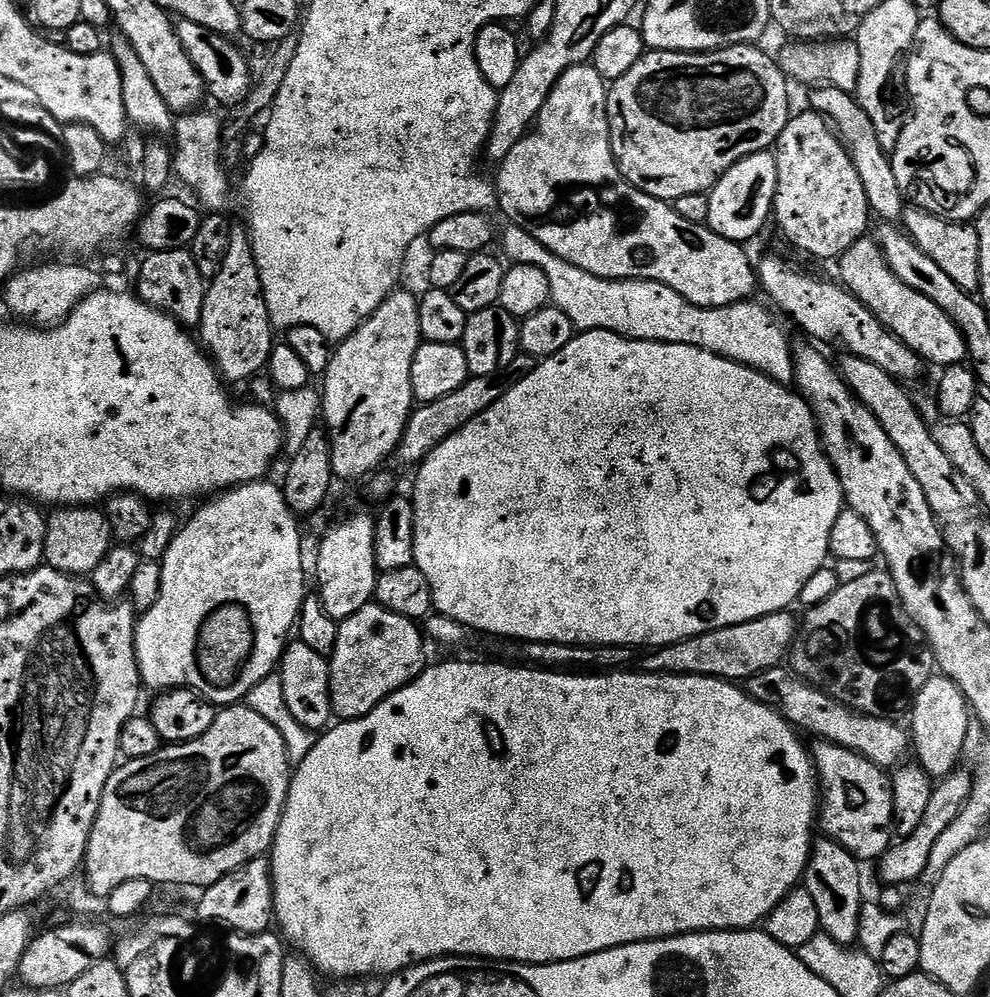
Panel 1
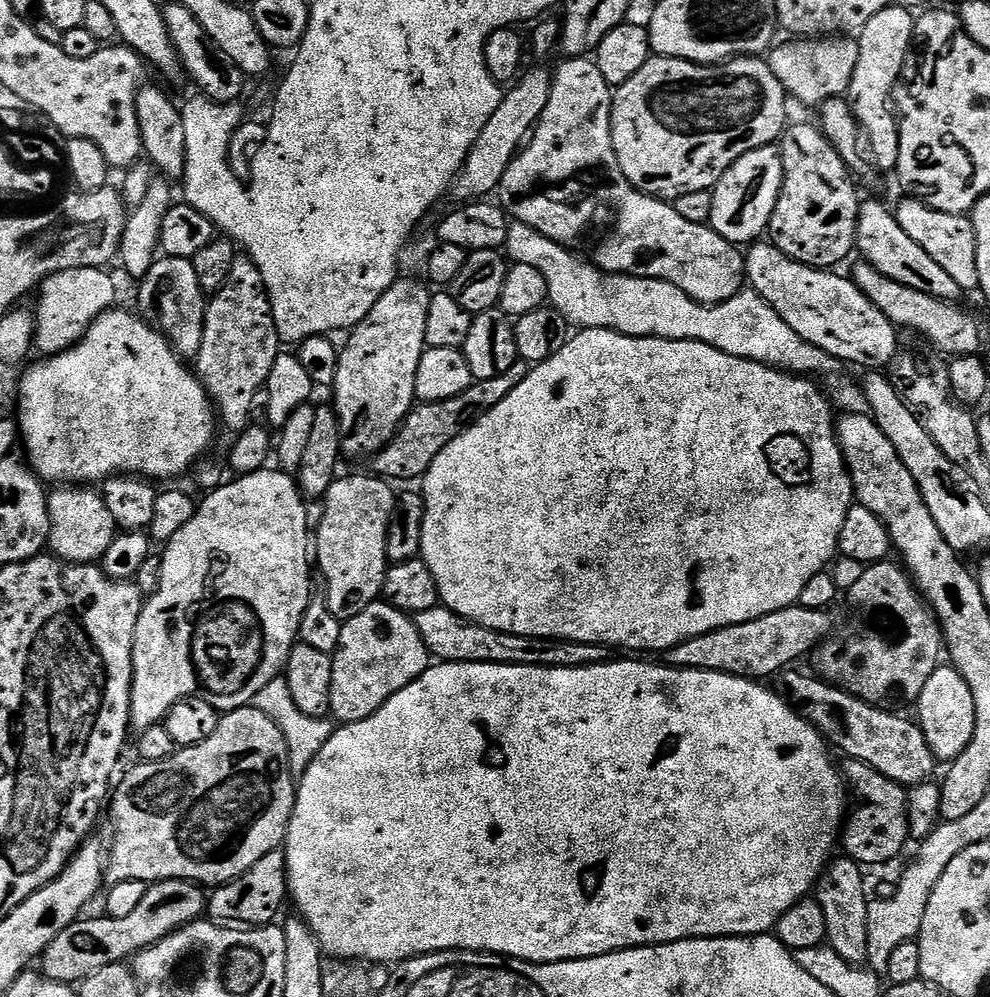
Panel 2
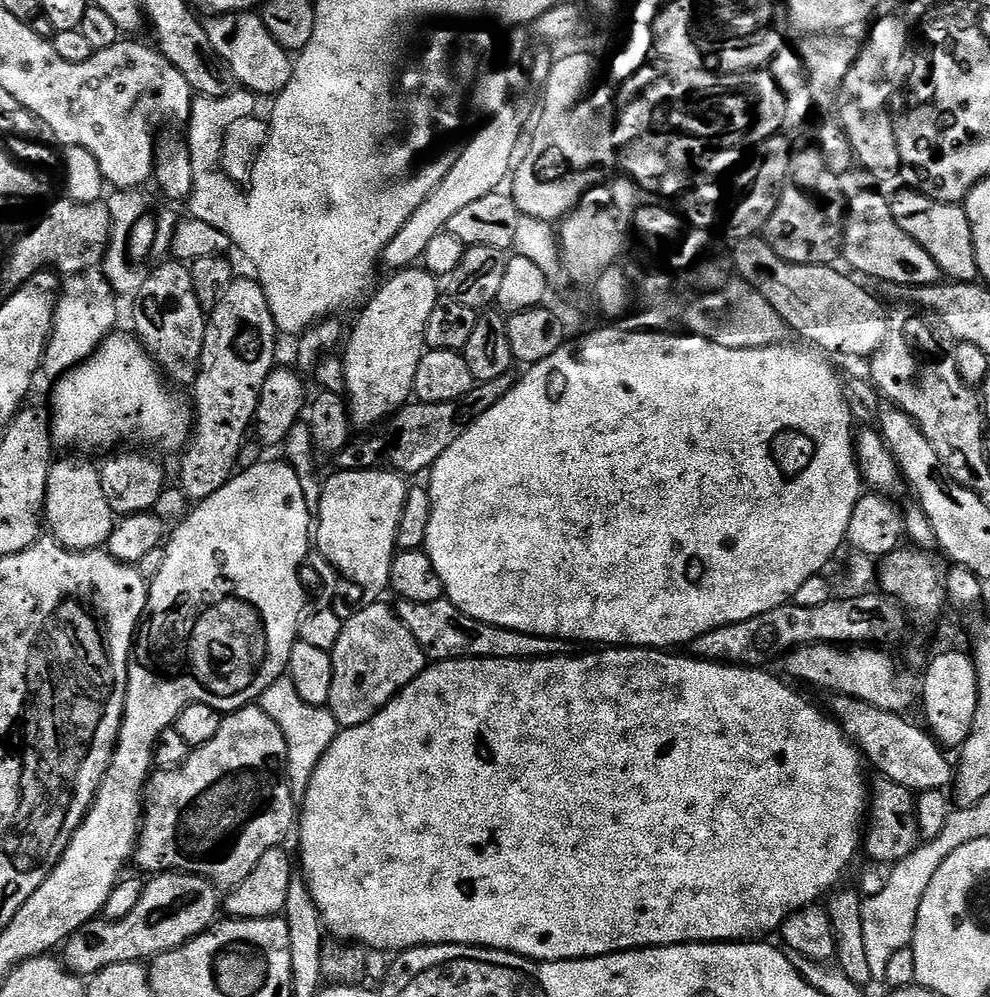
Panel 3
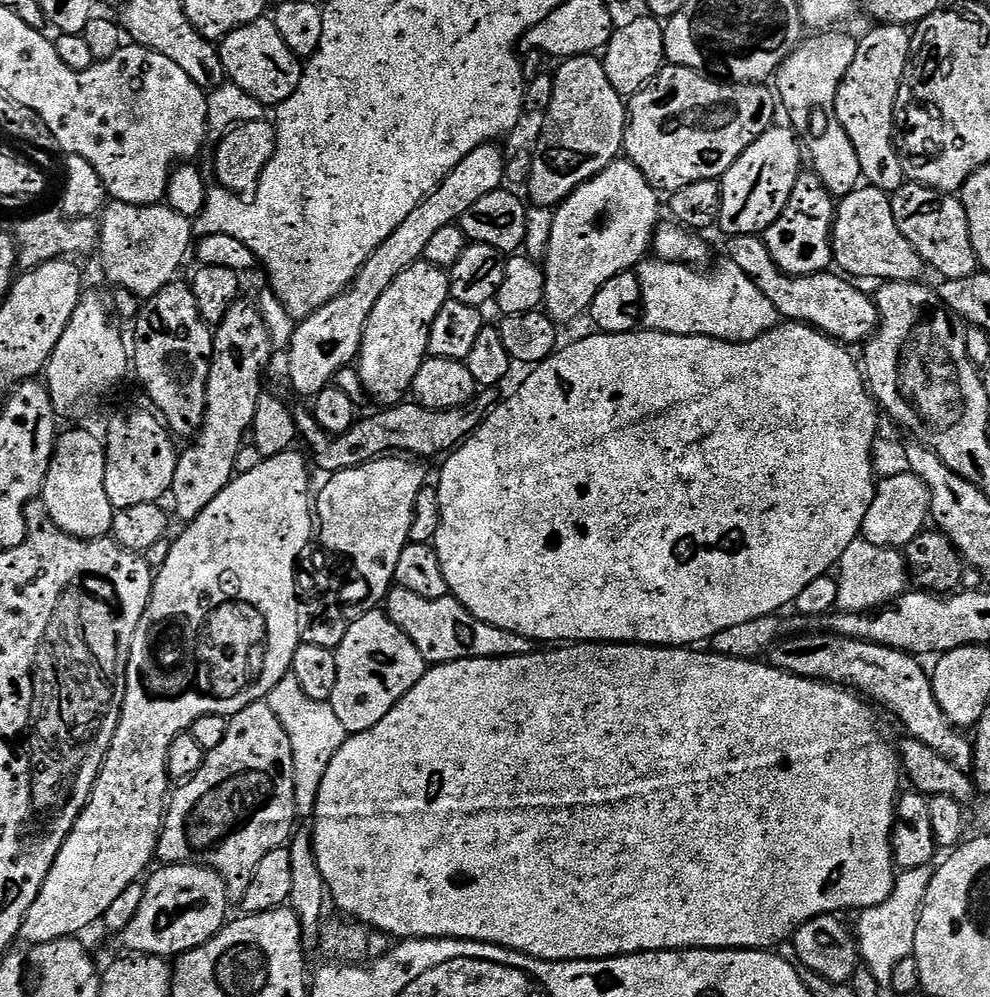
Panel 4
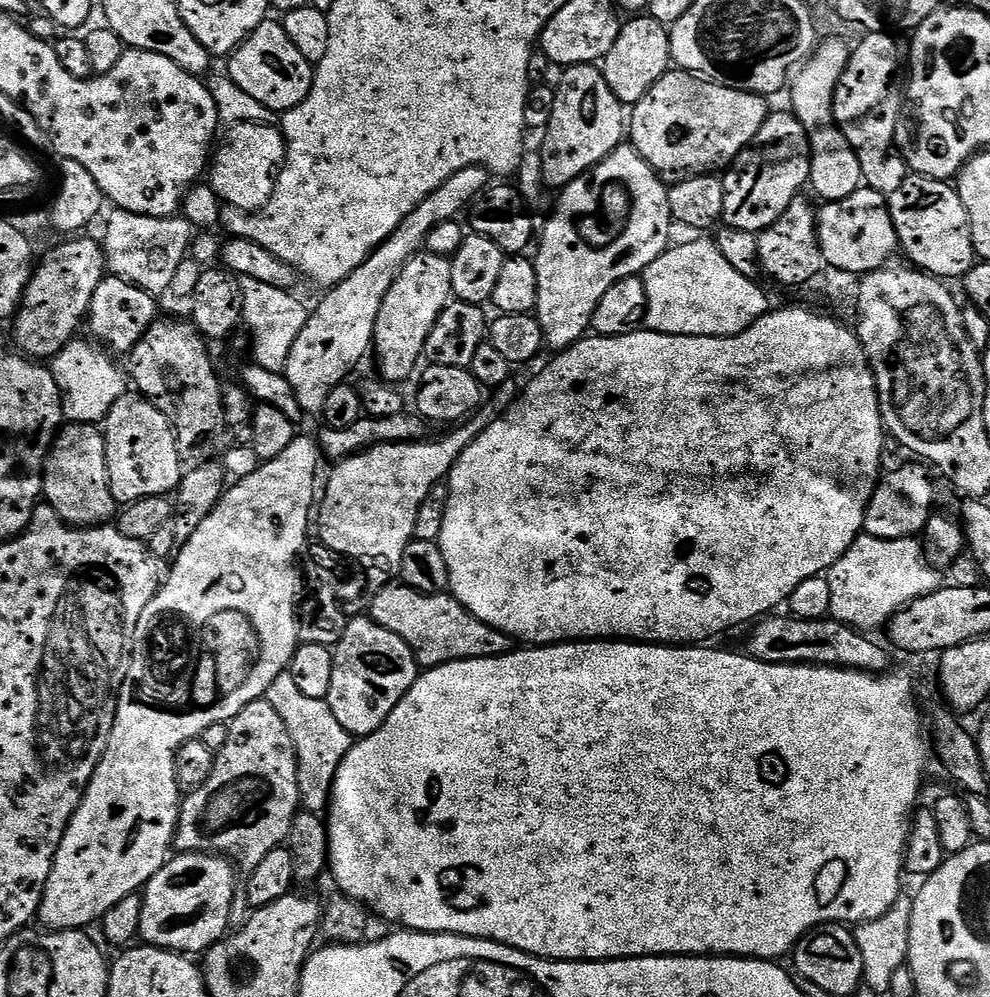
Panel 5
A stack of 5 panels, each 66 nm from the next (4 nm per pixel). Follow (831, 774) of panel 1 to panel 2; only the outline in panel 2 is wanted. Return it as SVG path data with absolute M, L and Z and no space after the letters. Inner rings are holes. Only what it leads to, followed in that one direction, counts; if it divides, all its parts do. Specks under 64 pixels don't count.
M845 759L843 763L842 776L850 793L850 811L842 828L843 855L861 866L888 864L910 840L905 785L886 778L886 774L878 774L878 770L857 760Z

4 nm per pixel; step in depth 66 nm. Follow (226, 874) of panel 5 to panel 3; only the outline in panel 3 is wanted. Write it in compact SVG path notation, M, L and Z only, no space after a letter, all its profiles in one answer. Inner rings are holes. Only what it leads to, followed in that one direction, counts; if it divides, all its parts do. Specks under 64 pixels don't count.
M161 872L145 883L138 906L134 906L126 918L114 921L97 918L90 924L83 924L69 940L64 941L62 963L77 976L91 978L106 966L148 962L207 932L217 923L221 912L222 896L211 880L191 876L188 872Z

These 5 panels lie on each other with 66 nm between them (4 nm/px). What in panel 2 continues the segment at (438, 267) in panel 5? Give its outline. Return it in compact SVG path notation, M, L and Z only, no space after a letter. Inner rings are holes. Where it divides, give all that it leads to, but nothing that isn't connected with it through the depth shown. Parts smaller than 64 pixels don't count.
M397 279L374 302L370 314L351 329L352 337L339 349L338 370L330 395L338 414L345 457L375 456L392 441L417 403L414 378L426 347L426 310L430 310L433 295L429 285L424 284Z

